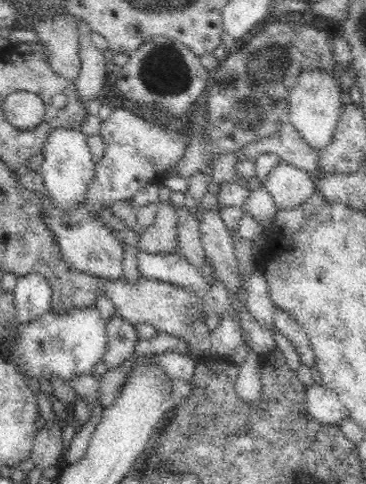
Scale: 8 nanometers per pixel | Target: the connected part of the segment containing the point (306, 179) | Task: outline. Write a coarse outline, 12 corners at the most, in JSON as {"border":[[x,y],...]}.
{"border":[[279,165],[265,183],[279,210],[314,193],[311,173]]}

